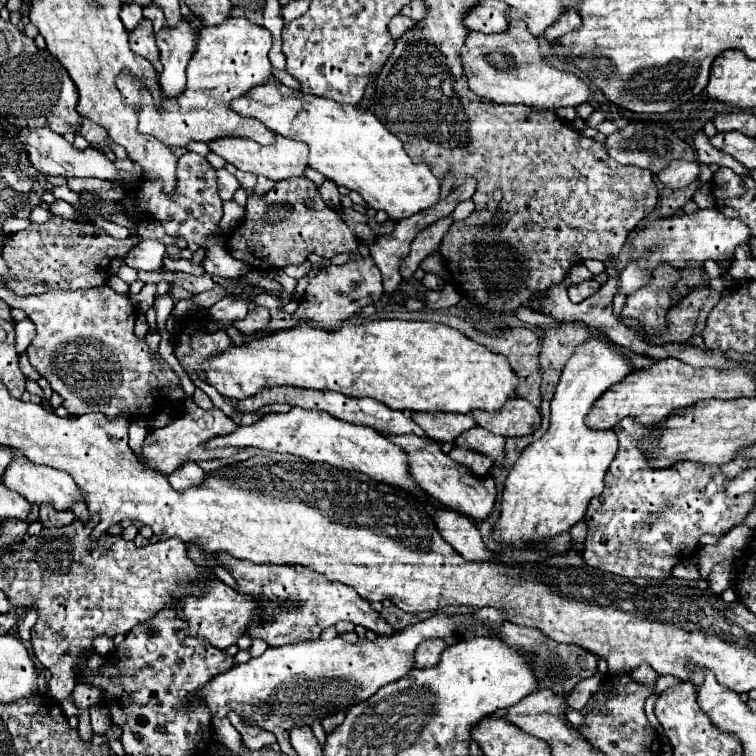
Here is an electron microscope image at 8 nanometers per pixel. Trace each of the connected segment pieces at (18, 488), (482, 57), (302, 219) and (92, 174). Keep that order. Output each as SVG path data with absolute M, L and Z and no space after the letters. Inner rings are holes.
M16 450L16 456L14 456L12 464L10 464L8 470L4 472L2 482L4 482L10 490L14 490L14 492L18 492L20 496L24 496L28 502L38 504L38 506L50 504L50 506L52 506L54 510L58 510L58 512L72 510L72 506L76 504L76 500L84 500L84 492L76 486L76 482L74 482L68 474L64 474L64 472L56 470L56 468L50 468L50 466L32 464L32 462L26 460L26 458L22 456L22 452L18 452L18 450Z
M512 20L510 28L502 34L484 34L484 32L470 32L466 44L462 48L462 64L468 76L468 84L480 98L488 98L496 104L524 104L538 110L556 110L562 106L580 106L590 100L588 84L572 72L558 70L546 62L546 56L540 54L540 42L520 20Z
M306 176L280 180L266 194L248 196L244 222L228 236L230 254L258 270L302 264L310 254L330 260L338 254L352 254L358 248L360 244L346 222L336 214L334 208L326 206L316 184ZM306 198L314 200L314 210L304 206Z
M24 128L20 130L20 140L28 150L32 166L40 170L46 176L84 176L84 178L100 178L108 182L120 182L118 168L96 148L86 148L86 150L76 150L70 142L66 142L60 134L48 130L48 128Z

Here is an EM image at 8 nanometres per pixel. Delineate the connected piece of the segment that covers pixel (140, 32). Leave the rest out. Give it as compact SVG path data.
M144 20L140 26L136 26L130 32L130 48L136 54L148 58L158 72L162 70L162 62L160 62L160 54L158 54L158 46L156 46L156 40L154 40L154 32L152 32L150 20Z

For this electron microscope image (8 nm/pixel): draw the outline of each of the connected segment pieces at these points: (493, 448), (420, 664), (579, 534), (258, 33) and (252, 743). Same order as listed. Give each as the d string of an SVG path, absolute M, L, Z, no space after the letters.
M476 426L468 432L464 432L458 440L456 440L456 446L462 446L462 448L468 448L468 450L474 450L474 452L480 452L488 458L494 460L494 464L500 464L504 460L504 446L506 446L506 440L502 436L496 436L496 434L490 434L488 430Z
M432 638L432 640L424 640L422 646L418 646L416 650L416 668L428 668L428 666L436 666L436 662L440 662L440 654L448 644L444 640Z
M582 520L580 524L574 524L574 526L570 528L570 536L572 536L572 540L574 540L574 550L576 550L576 552L582 548L582 542L584 542L584 538L586 538L586 530L588 530L588 522L586 522L586 520Z
M226 18L218 26L200 26L198 44L188 64L188 84L182 96L164 100L162 114L158 112L150 92L132 82L130 74L120 74L116 80L118 90L124 96L124 102L138 110L138 132L150 134L162 144L188 146L192 140L212 142L216 138L250 138L262 146L270 146L274 142L274 134L266 130L260 120L236 114L230 110L232 100L248 94L254 86L270 82L272 64L268 60L268 52L272 48L272 36L264 26L252 24L246 18Z
M234 711L229 712L228 719L238 732L240 732L243 745L252 751L259 750L266 745L271 745L276 742L274 734L263 729L258 730L251 726L247 727L242 722L241 717Z

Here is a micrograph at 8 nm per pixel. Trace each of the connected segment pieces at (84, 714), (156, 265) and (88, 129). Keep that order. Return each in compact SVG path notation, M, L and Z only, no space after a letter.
M80 708L78 712L80 712L80 714L78 714L78 720L80 720L80 724L78 724L78 732L80 732L80 736L82 736L86 742L90 742L90 738L92 738L92 726L90 726L88 708Z
M142 240L128 252L126 264L136 270L162 270L162 260L166 256L166 246L158 240Z
M82 118L80 126L78 126L78 134L84 136L84 138L90 142L90 146L104 146L106 150L110 150L108 132L106 132L102 126L94 124L92 120L84 120L84 118Z

